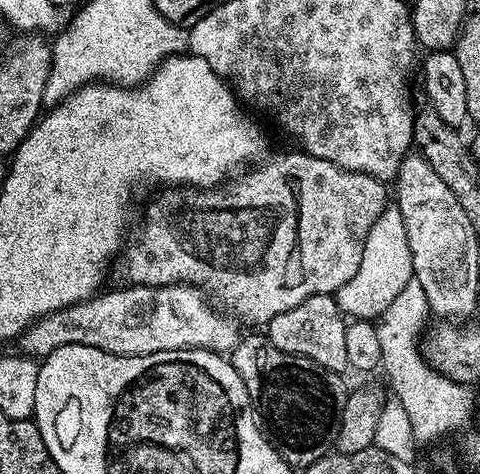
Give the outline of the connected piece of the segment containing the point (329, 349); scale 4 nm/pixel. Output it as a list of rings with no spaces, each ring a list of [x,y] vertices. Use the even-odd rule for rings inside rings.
[[[332,294],[308,296],[304,304],[296,304],[296,308],[288,308],[288,312],[280,312],[265,323],[264,333],[270,343],[280,352],[300,356],[328,368],[332,372],[342,374],[348,367],[348,351],[344,332],[348,325],[347,315],[342,313],[338,300]]]

